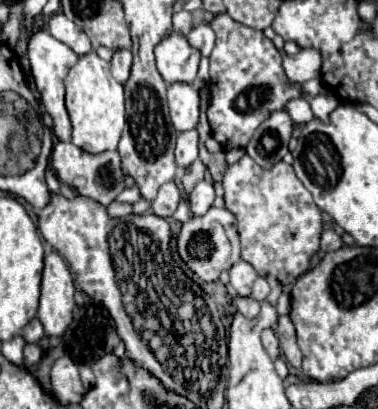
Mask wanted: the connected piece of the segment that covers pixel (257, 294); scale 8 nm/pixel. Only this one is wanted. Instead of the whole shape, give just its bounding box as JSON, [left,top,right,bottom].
[251,278,269,302]

